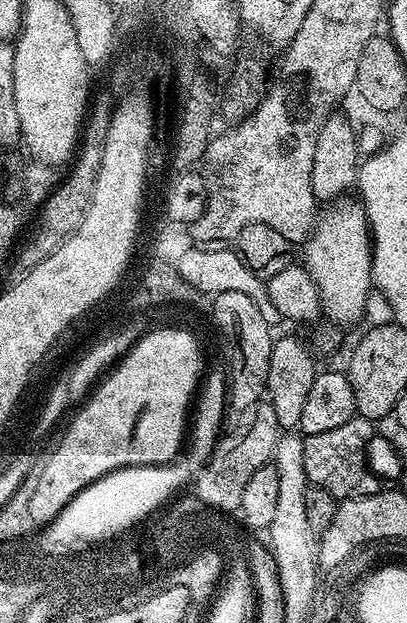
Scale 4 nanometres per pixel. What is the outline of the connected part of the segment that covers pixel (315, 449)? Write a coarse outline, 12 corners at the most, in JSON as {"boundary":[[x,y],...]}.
{"boundary":[[358,414],[303,436],[308,485],[339,502],[377,495],[376,425]]}

